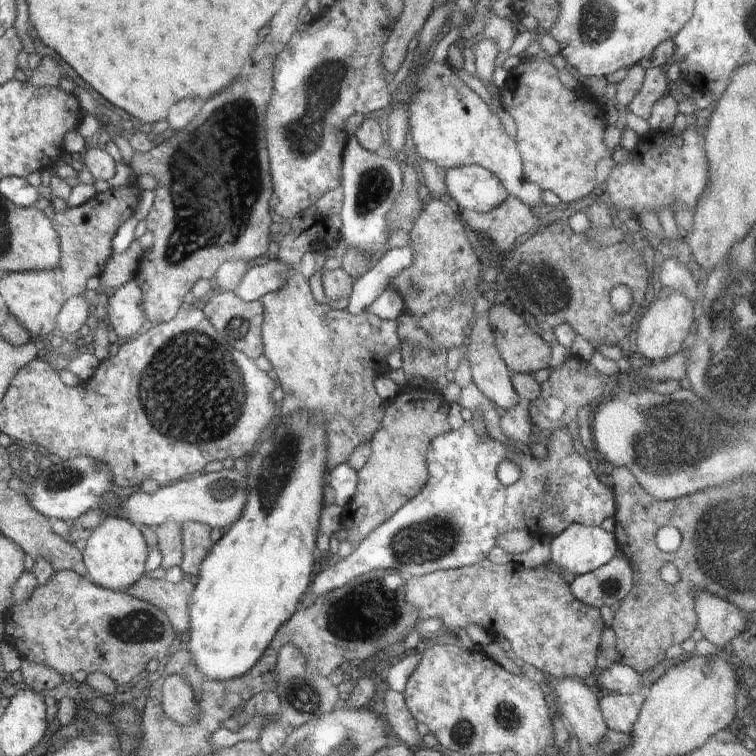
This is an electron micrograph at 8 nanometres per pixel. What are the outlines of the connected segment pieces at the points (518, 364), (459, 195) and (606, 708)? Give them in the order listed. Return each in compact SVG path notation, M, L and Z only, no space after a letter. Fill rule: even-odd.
M492 303L489 311L489 325L495 336L495 345L501 357L513 373L535 373L541 368L548 368L551 358L551 346L533 329L526 325L522 314L518 314L507 303Z
M475 164L448 169L445 185L446 198L458 211L470 209L488 213L509 195L498 176Z
M616 691L599 692L600 708L608 728L630 733L645 703L644 694L623 695Z

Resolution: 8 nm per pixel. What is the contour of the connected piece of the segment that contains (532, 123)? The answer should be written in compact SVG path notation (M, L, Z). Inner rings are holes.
M536 59L536 60L519 60L513 66L513 68L509 71L508 78L506 82L503 84L502 88L500 88L500 101L499 105L514 118L514 122L516 123L517 128L517 136L516 136L516 146L521 156L521 161L523 164L523 169L525 175L528 180L535 182L541 189L550 190L550 192L554 192L560 200L564 203L568 202L576 202L576 200L583 200L587 195L592 194L594 188L596 188L597 180L595 179L595 168L597 164L604 159L612 158L612 153L614 150L610 149L604 143L604 130L608 124L609 118L607 116L607 109L603 103L600 102L598 98L582 98L582 96L578 96L576 92L569 90L566 86L560 81L558 77L559 73L559 64L555 59Z

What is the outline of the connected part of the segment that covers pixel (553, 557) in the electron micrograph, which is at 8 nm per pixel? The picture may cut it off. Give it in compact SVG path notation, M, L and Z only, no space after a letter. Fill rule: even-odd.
M574 523L552 538L551 544L547 548L547 556L553 567L558 570L568 570L570 574L580 576L604 566L609 560L612 560L617 550L619 548L613 533L605 531L601 527L589 527Z

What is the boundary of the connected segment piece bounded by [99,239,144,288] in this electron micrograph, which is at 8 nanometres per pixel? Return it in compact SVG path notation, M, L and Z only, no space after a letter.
M135 239L126 253L113 251L105 267L99 274L102 286L118 288L133 278L138 264L143 260L144 252L140 239Z

